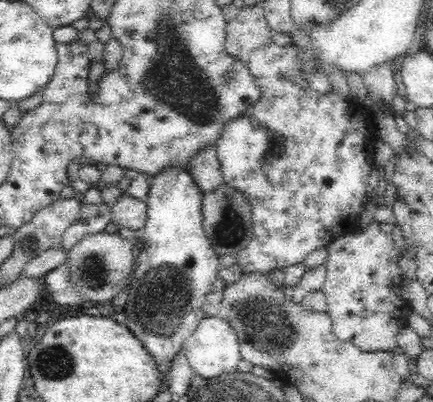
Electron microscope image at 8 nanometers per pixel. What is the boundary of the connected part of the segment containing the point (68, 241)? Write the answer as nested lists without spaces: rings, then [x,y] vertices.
[[[105,202],[100,206],[92,203],[85,204],[80,210],[79,217],[62,235],[59,250],[67,255],[81,238],[104,231],[111,222],[112,208],[105,206]]]

